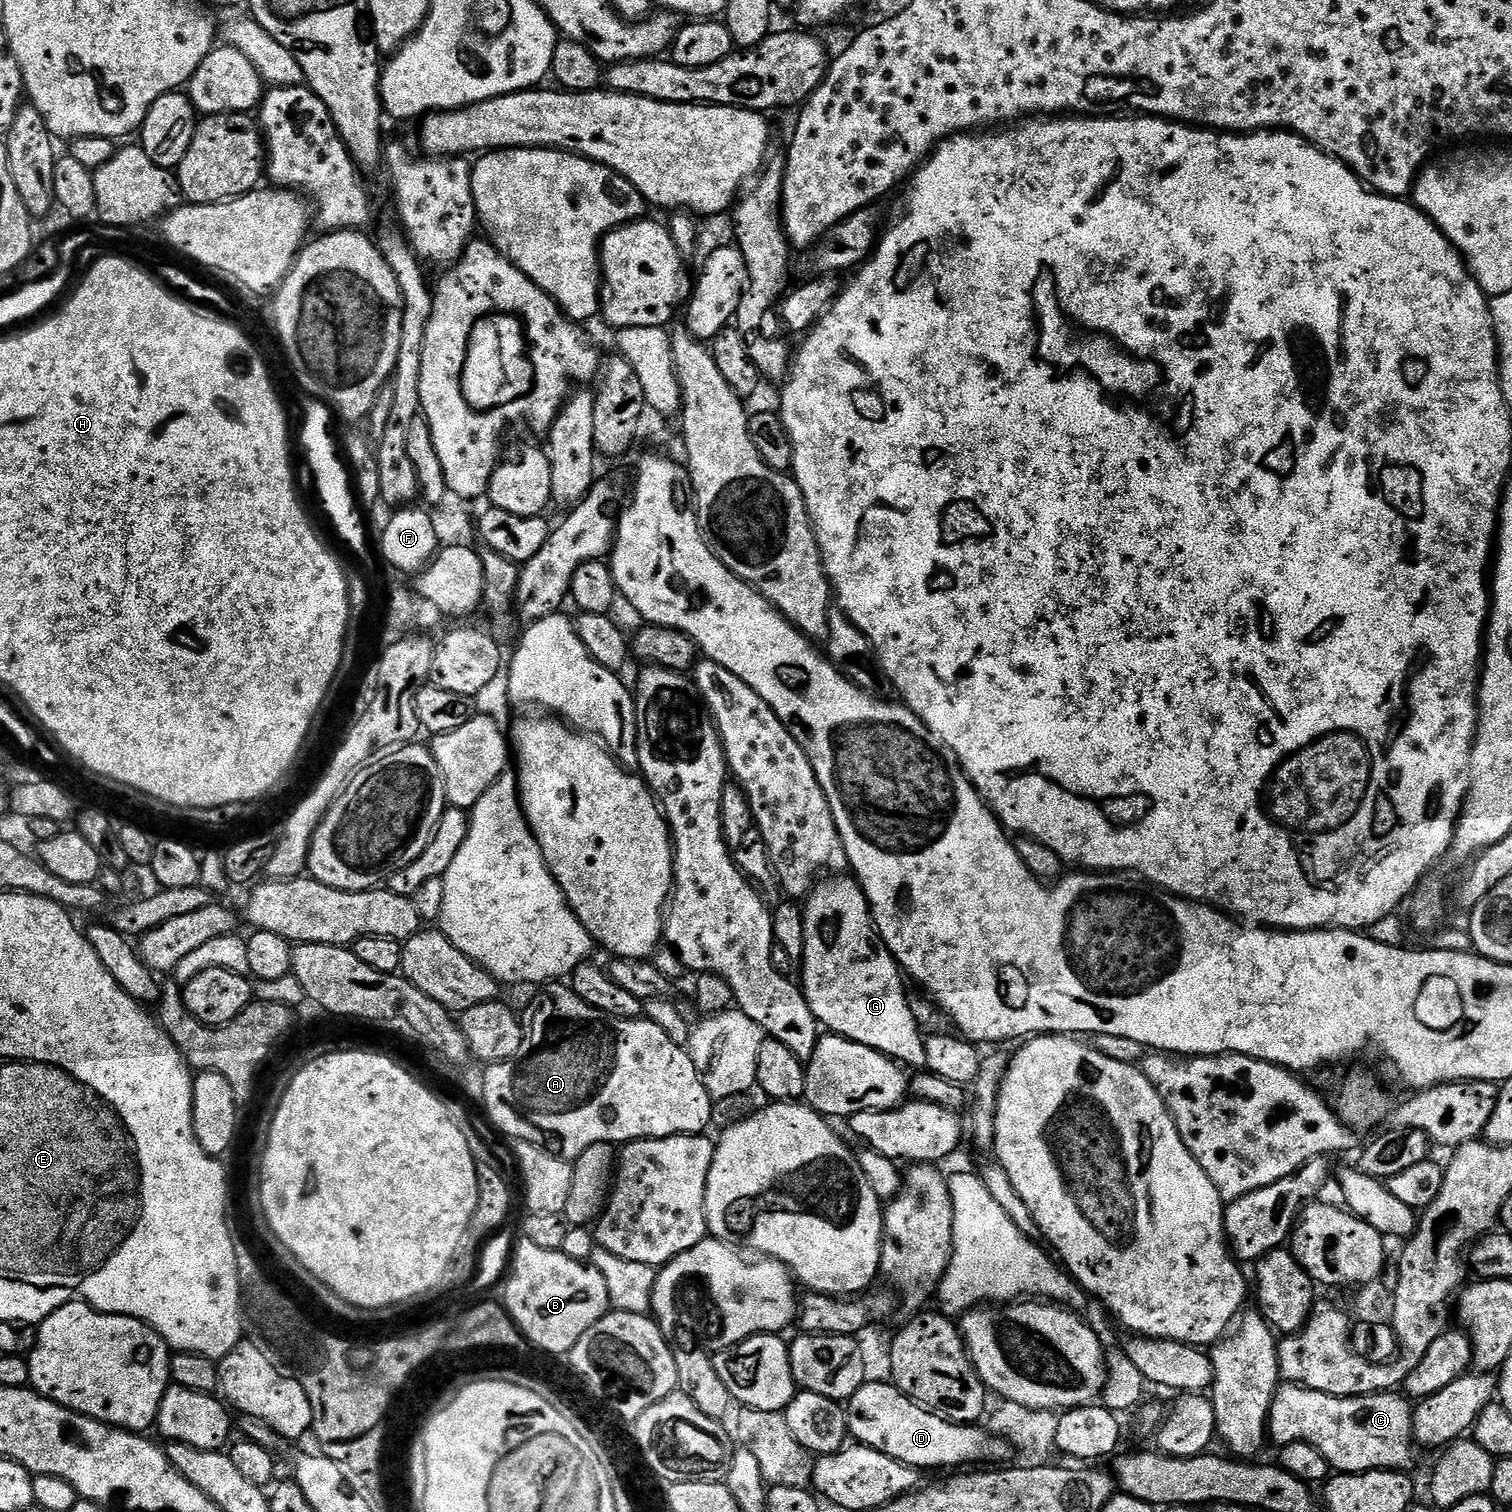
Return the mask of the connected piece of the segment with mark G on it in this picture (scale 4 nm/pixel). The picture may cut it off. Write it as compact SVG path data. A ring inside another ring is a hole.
M844 874L821 879L806 903L802 908L806 934L802 984L808 990L824 988L823 1027L883 1052L905 1069L927 1069L926 1036L920 1033L920 1024L904 993L905 977L872 923L872 909L859 883Z

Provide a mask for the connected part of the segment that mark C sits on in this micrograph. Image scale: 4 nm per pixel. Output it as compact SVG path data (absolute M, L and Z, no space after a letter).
M1285 1383L1276 1389L1272 1415L1268 1417L1270 1440L1276 1446L1290 1442L1306 1442L1326 1458L1329 1469L1340 1474L1374 1472L1377 1470L1408 1470L1416 1456L1418 1445L1412 1433L1413 1405L1399 1391L1381 1392L1374 1396L1331 1396L1318 1390Z

